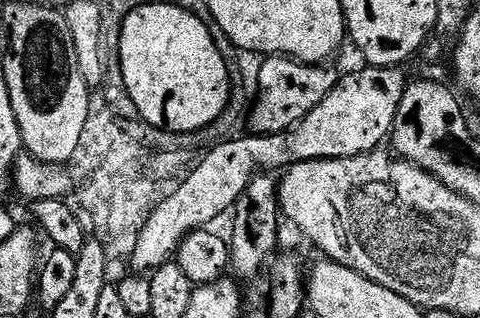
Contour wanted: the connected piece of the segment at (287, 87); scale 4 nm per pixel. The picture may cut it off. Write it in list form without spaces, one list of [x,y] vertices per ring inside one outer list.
[[[267,55],[261,62],[256,78],[256,96],[248,114],[248,130],[265,134],[287,133],[326,95],[328,90],[326,86],[322,87],[321,69],[314,64],[298,63],[285,55]]]

